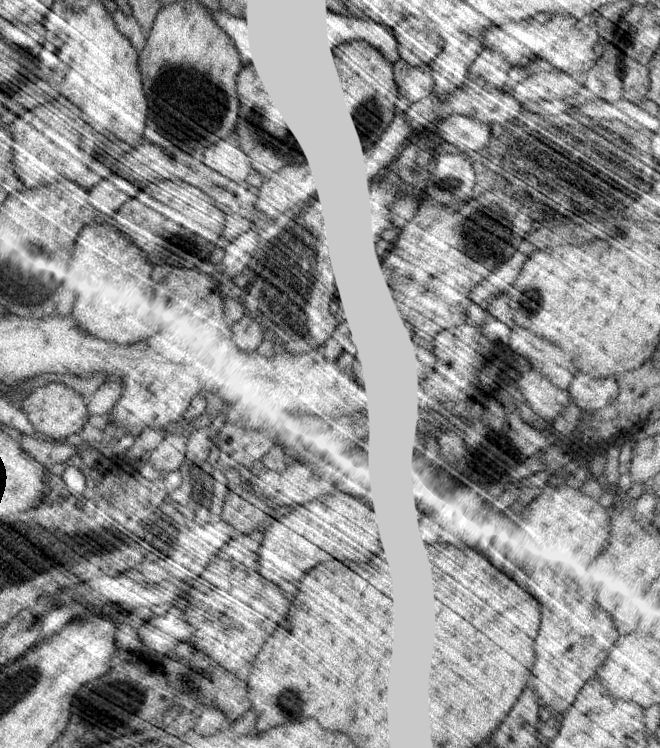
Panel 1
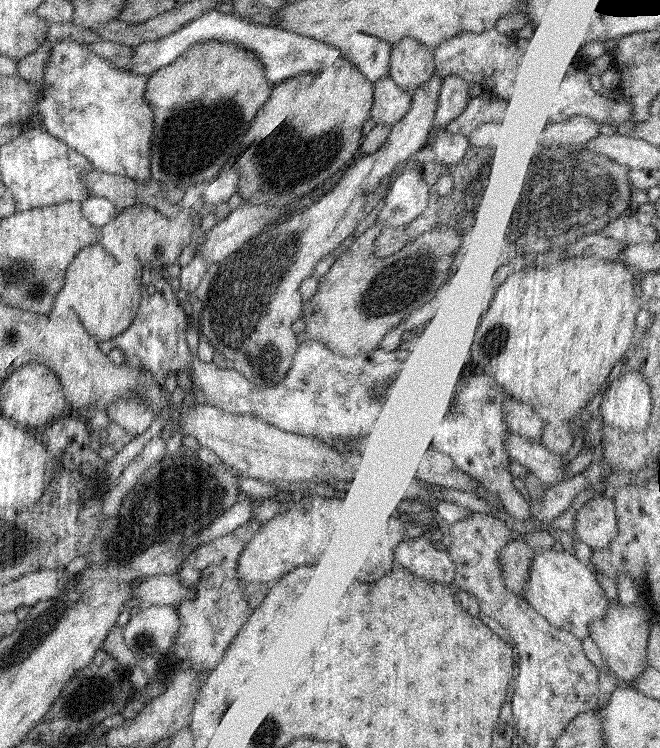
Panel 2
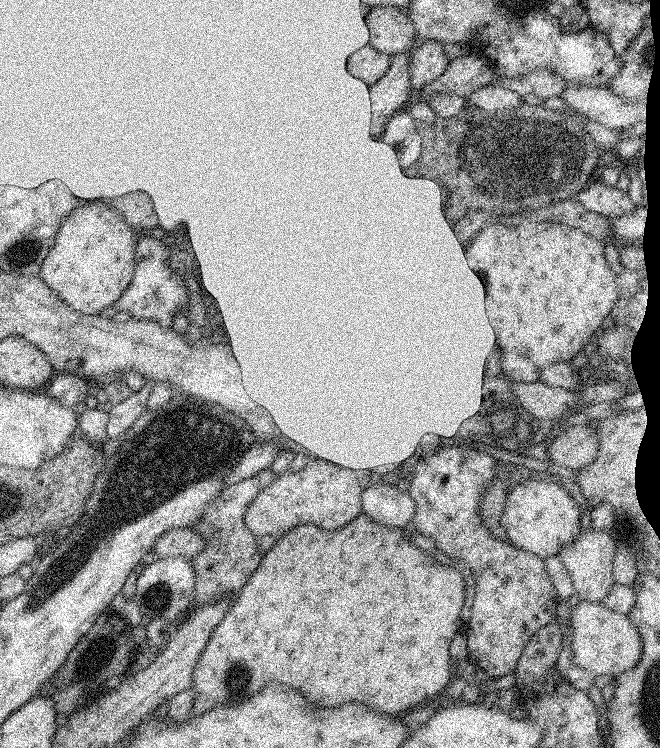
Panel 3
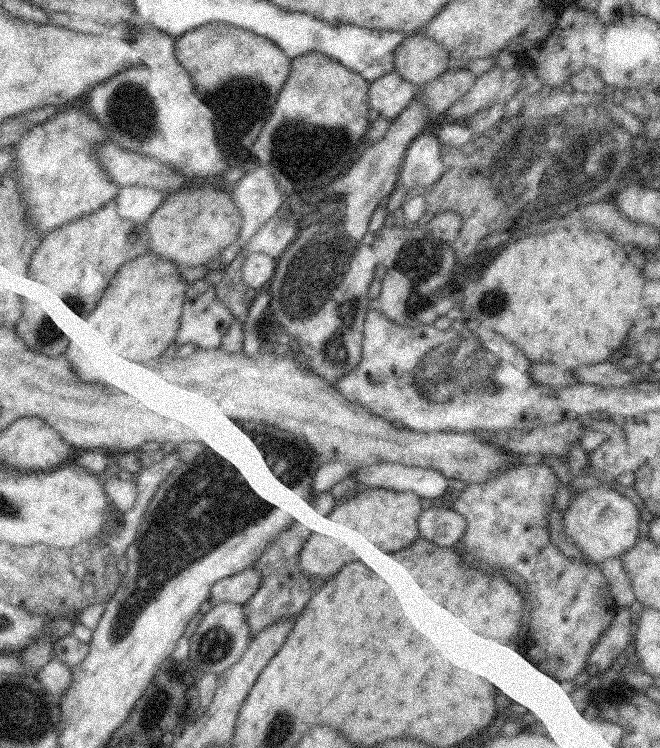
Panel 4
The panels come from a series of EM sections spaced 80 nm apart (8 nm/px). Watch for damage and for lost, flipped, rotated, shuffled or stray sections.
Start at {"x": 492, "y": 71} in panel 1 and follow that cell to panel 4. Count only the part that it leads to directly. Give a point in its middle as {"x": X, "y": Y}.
{"x": 442, "y": 93}

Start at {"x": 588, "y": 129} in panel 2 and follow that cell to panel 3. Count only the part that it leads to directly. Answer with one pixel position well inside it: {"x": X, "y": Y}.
{"x": 541, "y": 83}

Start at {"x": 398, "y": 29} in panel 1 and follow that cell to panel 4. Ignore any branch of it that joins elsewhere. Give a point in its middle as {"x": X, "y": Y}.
{"x": 417, "y": 58}

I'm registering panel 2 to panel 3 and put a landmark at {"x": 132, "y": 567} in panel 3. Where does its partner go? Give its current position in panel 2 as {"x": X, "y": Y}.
{"x": 129, "y": 610}

